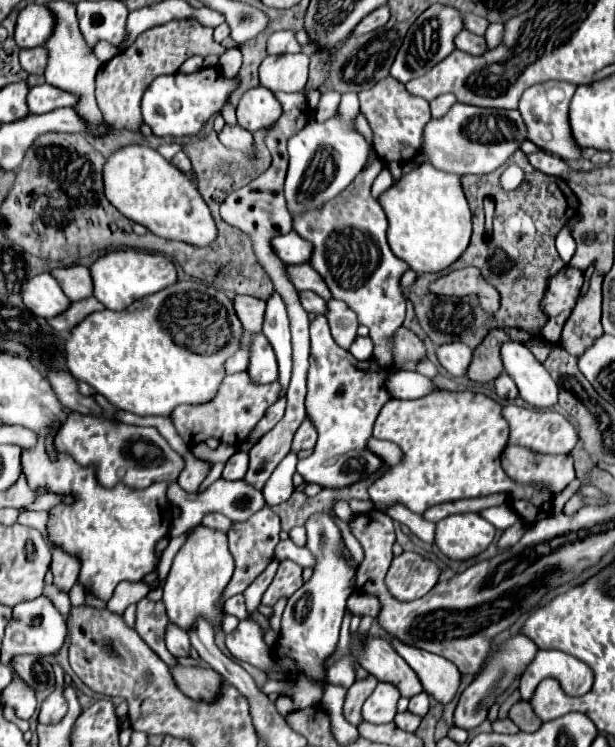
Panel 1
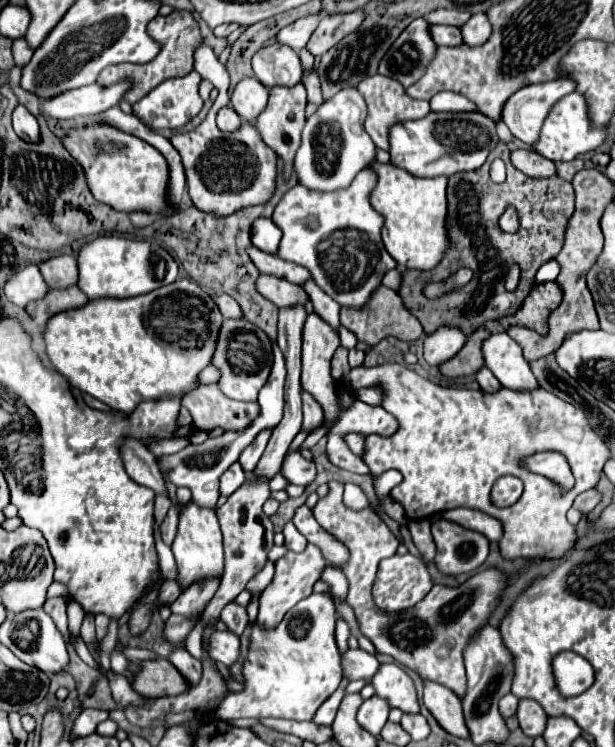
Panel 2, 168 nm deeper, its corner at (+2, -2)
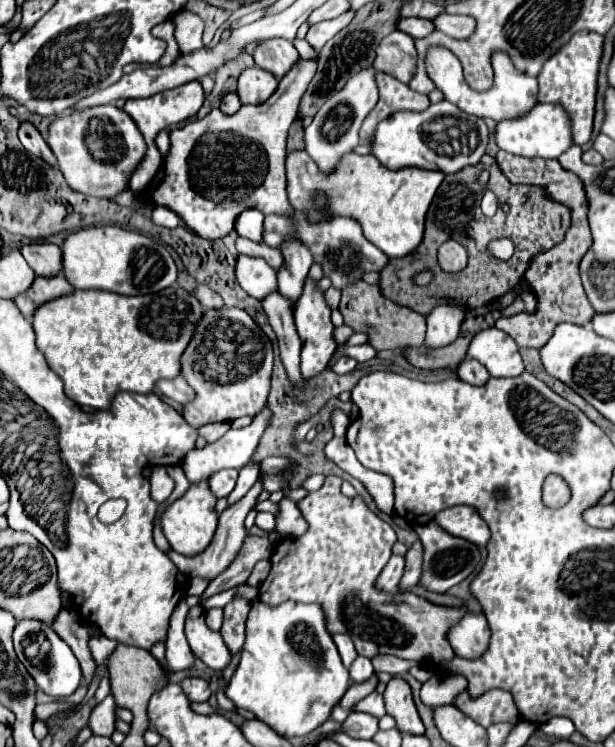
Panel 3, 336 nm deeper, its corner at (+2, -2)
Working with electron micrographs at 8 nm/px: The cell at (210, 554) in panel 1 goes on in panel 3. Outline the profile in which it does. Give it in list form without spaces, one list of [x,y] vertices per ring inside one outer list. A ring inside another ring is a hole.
[[[191,486],[183,498],[171,504],[171,508],[165,510],[161,526],[163,534],[169,540],[171,548],[183,556],[197,556],[201,554],[213,540],[213,534],[217,530],[217,518],[219,514],[215,512],[217,498],[209,490],[209,486]]]

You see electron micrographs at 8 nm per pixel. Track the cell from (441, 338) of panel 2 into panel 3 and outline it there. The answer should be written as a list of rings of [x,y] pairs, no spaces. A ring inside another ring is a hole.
[[[439,306],[427,316],[427,348],[443,348],[453,344],[461,334],[465,310],[459,306]]]

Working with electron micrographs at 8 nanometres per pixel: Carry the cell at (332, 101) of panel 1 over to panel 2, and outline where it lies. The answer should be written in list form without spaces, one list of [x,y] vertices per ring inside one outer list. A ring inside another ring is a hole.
[[[305,70],[303,72],[303,78],[301,78],[301,82],[305,84],[305,88],[307,88],[307,94],[309,94],[309,102],[313,102],[313,104],[323,104],[323,96],[321,96],[321,88],[319,88],[319,78],[317,78],[317,72],[315,70]]]

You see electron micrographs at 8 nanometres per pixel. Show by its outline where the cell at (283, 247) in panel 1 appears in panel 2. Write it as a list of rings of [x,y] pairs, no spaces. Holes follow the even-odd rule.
[[[257,218],[253,222],[253,226],[251,226],[251,242],[259,250],[275,254],[277,246],[279,246],[279,240],[281,240],[281,230],[273,224],[271,218]]]

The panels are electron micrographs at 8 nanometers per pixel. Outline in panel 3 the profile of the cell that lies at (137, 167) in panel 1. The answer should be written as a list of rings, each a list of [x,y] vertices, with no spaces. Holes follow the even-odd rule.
[[[95,106],[91,110],[81,110],[79,114],[57,118],[49,126],[47,144],[57,156],[57,164],[73,190],[107,200],[127,190],[133,172],[147,154],[147,144],[135,122],[131,122],[131,116],[117,106]],[[91,122],[99,122],[99,156],[95,156],[87,146],[87,130]]]

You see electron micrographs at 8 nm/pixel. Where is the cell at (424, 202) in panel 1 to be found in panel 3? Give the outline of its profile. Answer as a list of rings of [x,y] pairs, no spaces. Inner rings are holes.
[[[305,150],[287,156],[287,196],[291,206],[307,210],[311,220],[319,220],[311,196],[315,192],[325,192],[329,198],[329,212],[359,220],[367,240],[371,240],[389,258],[405,258],[419,248],[425,234],[427,210],[443,178],[443,172],[429,172],[419,168],[389,170],[377,158],[359,154],[347,154],[335,174],[323,176],[311,158],[307,158]]]

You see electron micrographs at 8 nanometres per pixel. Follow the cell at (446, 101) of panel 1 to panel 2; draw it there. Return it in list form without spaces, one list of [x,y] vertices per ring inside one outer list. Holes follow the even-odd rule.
[[[455,92],[435,94],[435,98],[431,98],[431,110],[435,110],[435,112],[437,110],[445,110],[445,112],[473,112],[475,110],[475,112],[479,112],[471,100],[455,94]]]

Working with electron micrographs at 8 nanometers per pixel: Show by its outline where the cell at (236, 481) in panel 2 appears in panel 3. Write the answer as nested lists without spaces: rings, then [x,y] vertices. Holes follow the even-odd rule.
[[[219,470],[219,474],[211,476],[209,488],[217,498],[225,498],[233,492],[235,484],[237,484],[237,470]]]

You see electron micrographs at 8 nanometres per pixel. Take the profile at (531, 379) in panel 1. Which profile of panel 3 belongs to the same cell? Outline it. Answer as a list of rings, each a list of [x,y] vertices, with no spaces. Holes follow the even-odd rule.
[[[497,328],[477,332],[467,356],[479,360],[495,378],[515,378],[525,372],[515,340]]]

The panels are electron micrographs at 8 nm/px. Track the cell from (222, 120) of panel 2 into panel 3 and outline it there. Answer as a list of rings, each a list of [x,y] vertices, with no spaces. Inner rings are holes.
[[[235,92],[223,96],[223,100],[221,100],[221,112],[223,114],[235,114],[239,108],[241,108],[241,102],[239,102],[239,96]]]

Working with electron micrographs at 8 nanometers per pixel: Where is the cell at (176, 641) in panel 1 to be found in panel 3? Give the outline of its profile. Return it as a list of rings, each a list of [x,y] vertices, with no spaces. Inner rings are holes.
[[[189,676],[189,678],[181,680],[179,686],[181,686],[183,694],[185,694],[191,702],[207,702],[209,696],[211,696],[209,684],[207,684],[203,678],[199,678],[199,676]]]

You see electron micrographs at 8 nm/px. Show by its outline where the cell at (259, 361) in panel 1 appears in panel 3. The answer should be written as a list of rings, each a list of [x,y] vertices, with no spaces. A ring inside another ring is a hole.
[[[241,308],[207,310],[183,354],[183,378],[195,388],[197,398],[185,406],[183,418],[199,428],[209,422],[255,416],[267,402],[273,368],[273,346],[267,334]]]

